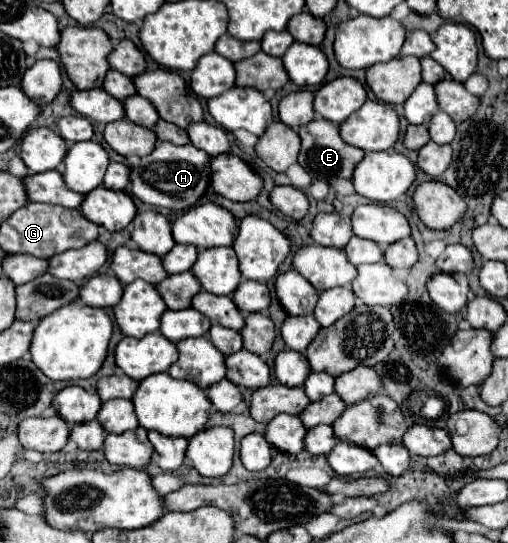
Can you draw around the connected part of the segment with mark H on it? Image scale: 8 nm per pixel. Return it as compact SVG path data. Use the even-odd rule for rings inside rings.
M159 142L157 148L141 158L139 166L131 168L131 192L147 204L163 206L171 210L187 210L197 204L211 180L209 156L197 150L193 144L175 146L171 142Z

